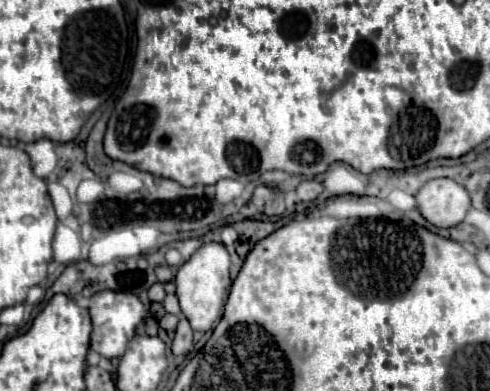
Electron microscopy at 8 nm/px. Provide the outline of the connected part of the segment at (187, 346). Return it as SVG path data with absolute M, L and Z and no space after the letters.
M181 317L173 343L171 343L171 353L173 355L187 355L193 349L193 329L189 327L189 321L185 321L185 317Z

